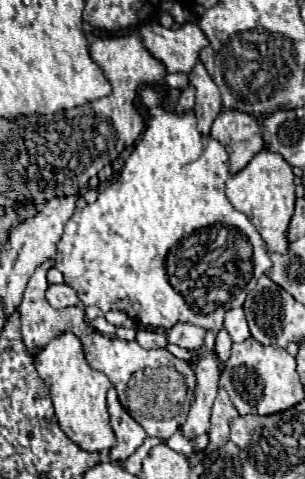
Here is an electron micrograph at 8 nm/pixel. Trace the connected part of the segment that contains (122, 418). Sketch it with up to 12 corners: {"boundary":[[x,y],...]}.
{"boundary":[[108,392],[116,446],[112,462],[124,462],[146,440],[144,428]]}

